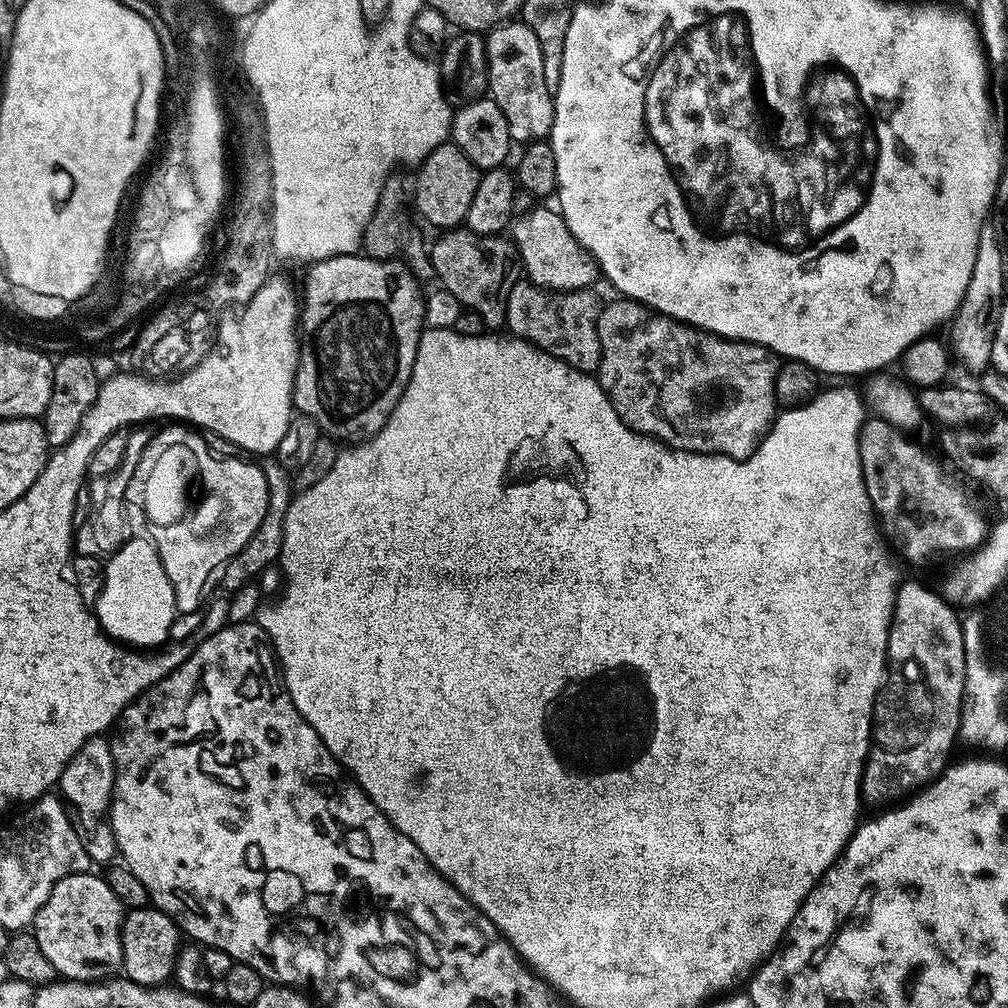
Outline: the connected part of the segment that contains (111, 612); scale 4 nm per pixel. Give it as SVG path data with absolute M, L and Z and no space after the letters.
M129 537L129 540L112 553L105 563L103 588L94 604L94 612L101 629L114 640L140 650L154 650L163 647L171 637L172 624L178 613L173 586L166 577L159 551L149 537Z

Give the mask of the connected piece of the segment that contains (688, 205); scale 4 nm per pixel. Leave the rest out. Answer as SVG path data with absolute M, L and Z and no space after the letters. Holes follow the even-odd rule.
M744 8L704 12L704 16L696 16L688 28L680 28L676 40L668 40L668 44L660 48L660 56L648 64L640 101L640 132L644 132L644 140L656 148L656 156L660 156L664 172L668 172L668 180L672 180L672 188L676 188L676 196L680 196L688 220L692 220L692 228L696 228L704 240L712 240L712 244L720 244L720 240L752 240L752 244L764 244L764 248L772 248L772 252L780 252L780 256L808 256L808 252L816 252L824 240L832 240L840 228L848 228L848 224L868 208L868 200L872 200L872 192L876 192L876 176L880 176L880 128L876 128L872 104L868 104L864 92L860 92L856 72L852 72L848 64L840 64L840 60L820 60L820 64L812 64L812 68L804 72L800 84L776 84L776 104L772 104L772 100L768 100L768 84L764 84L764 68L760 68L760 56L756 56L756 40L752 40L752 20L748 20ZM784 104L796 104L792 116L788 116ZM792 120L800 120L800 128L804 128L804 140L800 140L800 144L788 144L788 140L784 140L784 124L792 124Z

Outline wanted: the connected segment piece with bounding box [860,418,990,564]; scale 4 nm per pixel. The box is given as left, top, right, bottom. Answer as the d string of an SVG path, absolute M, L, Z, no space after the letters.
M879 418L865 419L860 427L866 494L891 547L912 564L920 564L939 552L968 554L979 548L989 538L989 522L984 521L967 494L914 441L904 436L907 435L901 429Z

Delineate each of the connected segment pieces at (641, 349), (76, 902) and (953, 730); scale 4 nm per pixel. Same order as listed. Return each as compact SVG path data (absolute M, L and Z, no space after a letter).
M616 298L613 304L605 303L600 310L598 318L598 338L600 339L600 367L598 379L604 387L604 392L610 398L614 410L622 418L626 426L630 426L636 432L644 436L651 436L653 440L659 440L677 452L702 452L705 456L728 456L732 460L745 460L756 450L763 440L765 433L772 426L774 417L778 412L776 403L776 370L778 357L775 352L769 352L767 348L757 344L743 344L741 340L723 340L721 336L715 336L712 332L704 332L700 328L692 328L689 324L681 324L678 320L672 320L669 316L662 316L643 304L627 298Z
M91 871L70 874L62 878L50 892L50 898L38 910L36 919L30 925L30 931L36 937L42 954L54 966L57 977L66 980L83 980L85 982L100 982L123 969L122 934L125 909L120 900L110 890L107 879L103 875L92 876Z
M901 583L896 590L896 607L892 610L892 625L888 631L888 667L886 669L886 683L876 696L876 704L872 708L872 747L868 750L868 760L864 764L864 777L860 783L860 790L865 801L880 806L892 806L897 802L917 793L921 788L932 783L949 763L948 755L952 752L952 743L957 743L960 730L962 709L965 706L964 695L964 646L961 617L942 599L939 591L931 592L920 584Z

